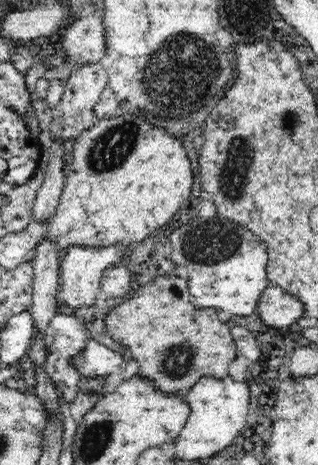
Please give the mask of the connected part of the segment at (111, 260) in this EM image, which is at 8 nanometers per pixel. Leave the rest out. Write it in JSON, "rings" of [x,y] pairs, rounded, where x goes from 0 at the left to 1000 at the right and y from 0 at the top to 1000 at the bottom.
{"rings":[[[346,529],[314,533],[226,531],[220,540],[195,546],[189,572],[192,609],[179,637],[189,654],[208,654],[208,669],[223,662],[277,662],[296,658],[302,634],[318,619],[327,585],[355,576],[384,559],[390,563],[390,529]]]}

